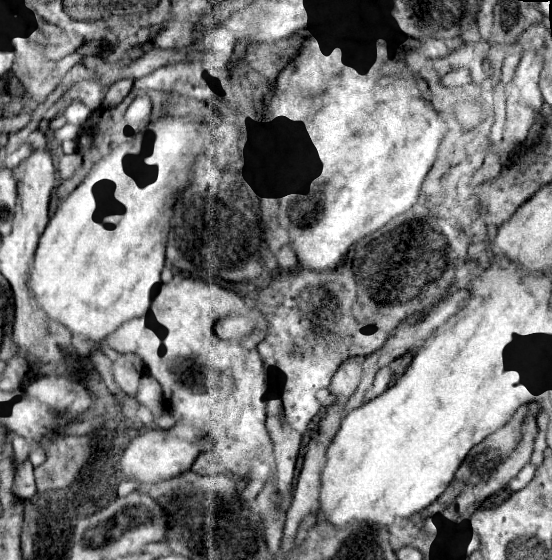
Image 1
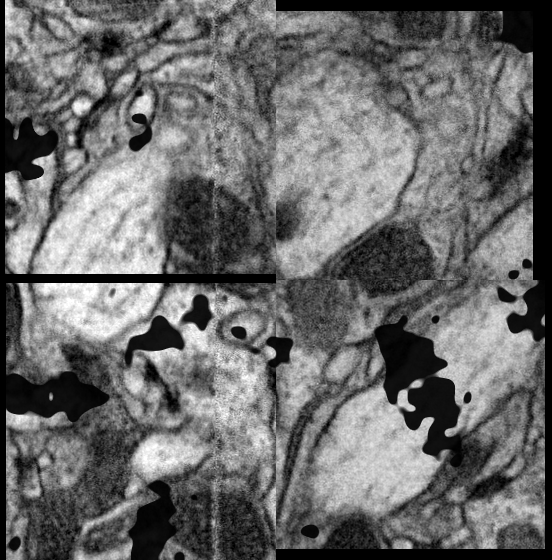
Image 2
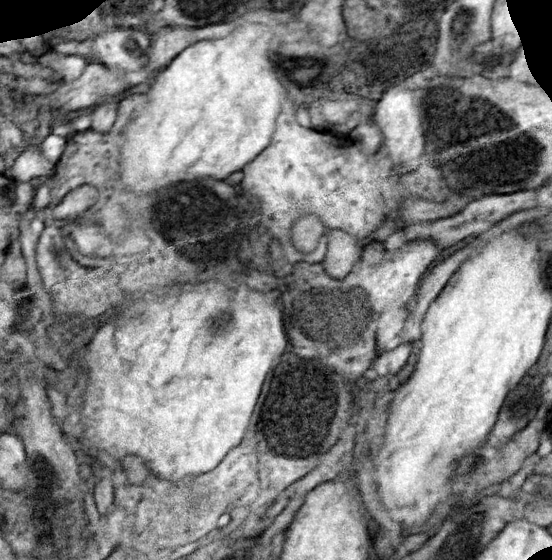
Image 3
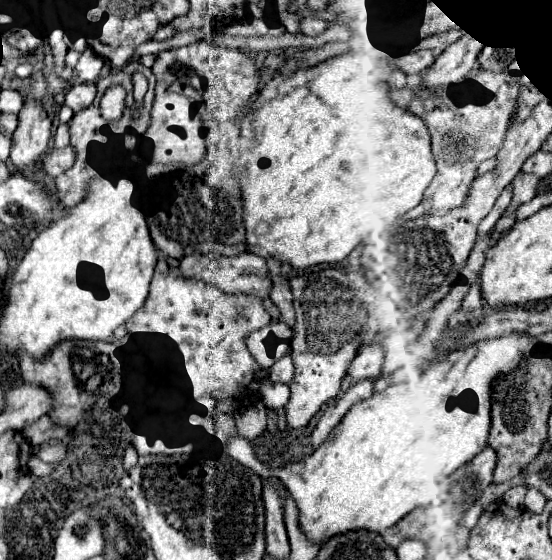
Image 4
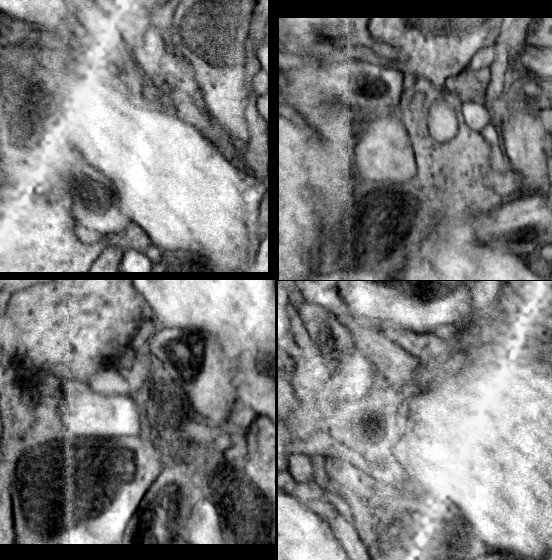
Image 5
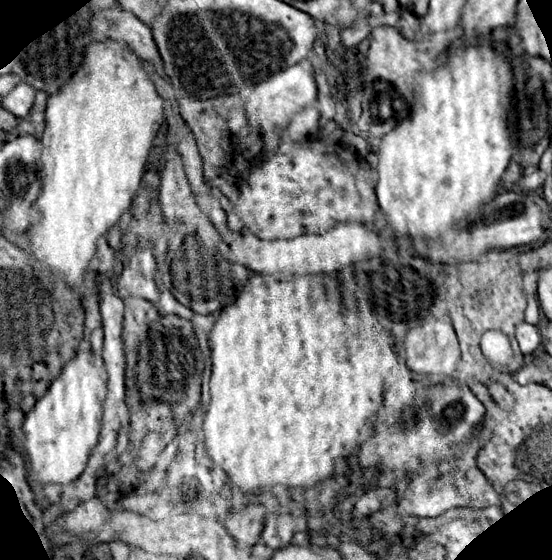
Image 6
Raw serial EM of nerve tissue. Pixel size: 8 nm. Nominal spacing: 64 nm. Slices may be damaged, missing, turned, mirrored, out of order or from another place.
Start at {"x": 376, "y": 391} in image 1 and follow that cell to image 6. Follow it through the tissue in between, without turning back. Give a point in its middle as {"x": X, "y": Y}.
{"x": 131, "y": 284}

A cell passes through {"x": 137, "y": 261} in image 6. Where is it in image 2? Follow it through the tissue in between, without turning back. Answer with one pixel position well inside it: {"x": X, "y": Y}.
{"x": 343, "y": 361}

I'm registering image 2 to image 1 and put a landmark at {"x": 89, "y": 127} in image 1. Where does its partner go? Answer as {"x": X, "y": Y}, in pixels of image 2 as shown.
{"x": 93, "y": 121}

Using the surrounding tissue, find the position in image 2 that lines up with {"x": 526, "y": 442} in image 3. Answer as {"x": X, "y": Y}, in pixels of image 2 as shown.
{"x": 500, "y": 454}

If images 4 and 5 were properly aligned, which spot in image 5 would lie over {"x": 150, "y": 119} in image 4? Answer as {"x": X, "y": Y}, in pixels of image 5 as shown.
{"x": 406, "y": 138}

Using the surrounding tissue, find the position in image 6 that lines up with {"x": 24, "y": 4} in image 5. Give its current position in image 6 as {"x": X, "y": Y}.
{"x": 64, "y": 393}

